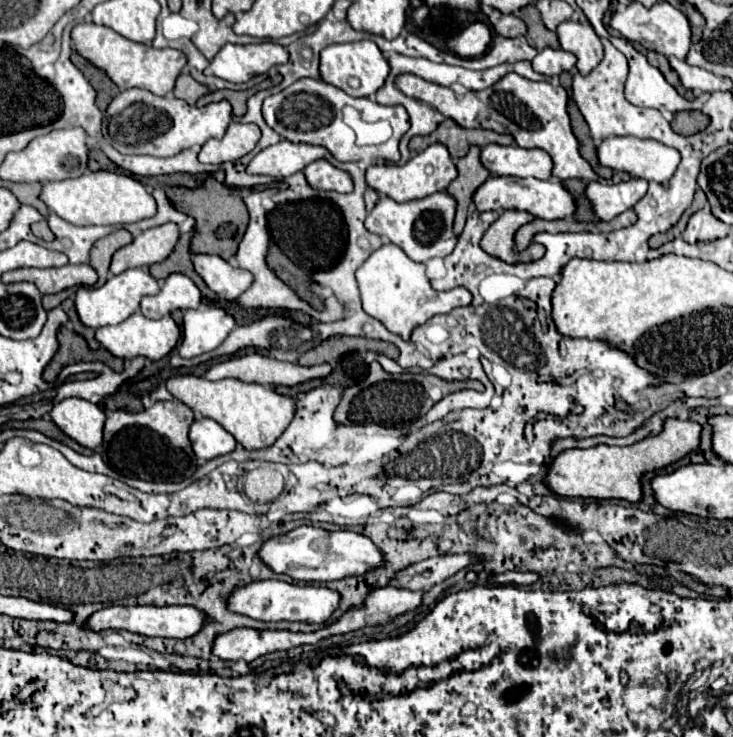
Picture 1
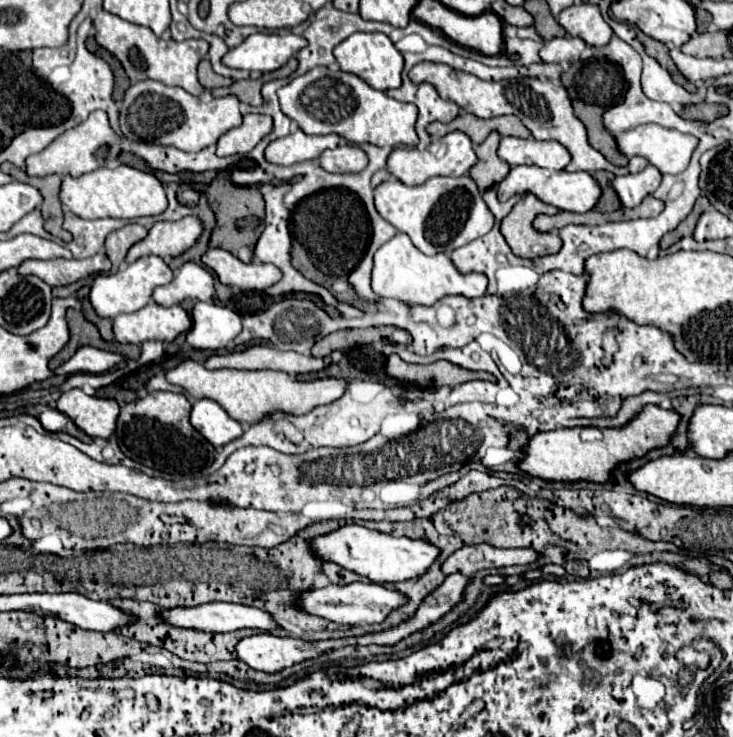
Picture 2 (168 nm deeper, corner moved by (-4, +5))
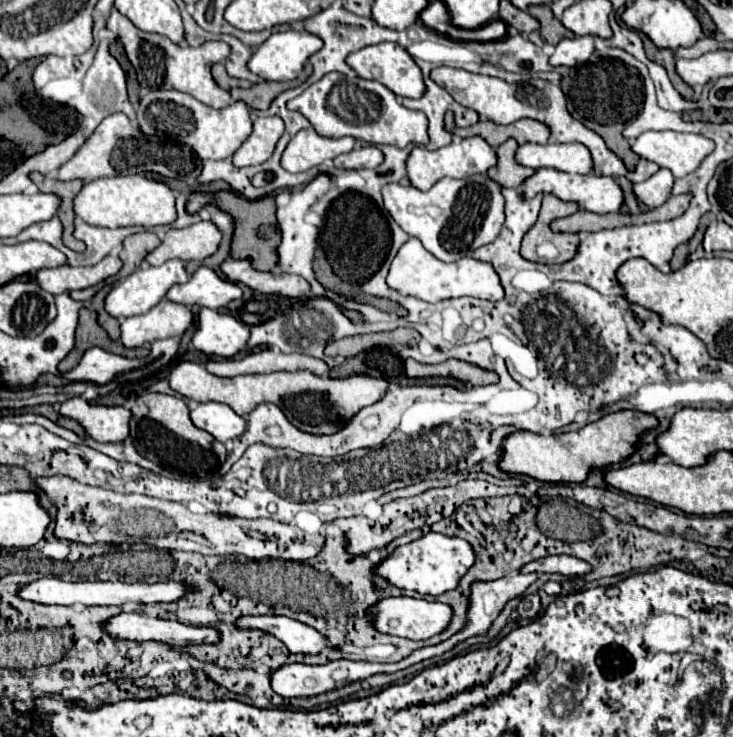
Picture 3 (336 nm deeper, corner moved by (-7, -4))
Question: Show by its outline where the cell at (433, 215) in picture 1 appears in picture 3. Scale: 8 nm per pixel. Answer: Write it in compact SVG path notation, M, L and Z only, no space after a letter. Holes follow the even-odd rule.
M487 175L465 179L445 177L427 191L419 191L411 185L403 187L399 183L389 183L383 187L383 203L405 233L419 239L433 257L445 263L469 257L481 245L495 241L505 221L501 187Z

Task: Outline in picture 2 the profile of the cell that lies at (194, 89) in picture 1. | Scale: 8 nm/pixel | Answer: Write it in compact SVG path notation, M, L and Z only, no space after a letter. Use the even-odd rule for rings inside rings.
M204 58L204 60L200 62L200 66L198 66L198 78L200 78L202 86L208 88L208 90L218 88L218 86L230 86L230 84L234 82L232 78L224 78L224 76L216 74L216 72L212 70L212 64L210 64L208 58Z

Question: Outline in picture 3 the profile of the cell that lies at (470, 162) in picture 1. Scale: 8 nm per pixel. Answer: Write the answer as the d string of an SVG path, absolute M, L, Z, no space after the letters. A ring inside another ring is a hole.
M507 139L503 145L499 145L495 149L499 161L495 167L491 167L487 171L487 175L501 187L513 187L517 189L527 177L531 177L535 173L535 169L529 167L521 167L515 163L515 149L517 149L517 141L515 139Z

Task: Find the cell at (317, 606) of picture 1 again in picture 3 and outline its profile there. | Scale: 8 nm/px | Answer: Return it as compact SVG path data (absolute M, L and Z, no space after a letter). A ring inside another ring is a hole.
M385 597L375 609L375 627L387 635L429 639L449 621L449 607L415 597Z

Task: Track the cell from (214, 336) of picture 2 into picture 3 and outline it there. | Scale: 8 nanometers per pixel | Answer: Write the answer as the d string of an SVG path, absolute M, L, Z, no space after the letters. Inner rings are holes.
M201 309L197 319L197 331L193 335L193 345L201 353L233 357L247 345L247 339L249 325L237 321L229 313Z

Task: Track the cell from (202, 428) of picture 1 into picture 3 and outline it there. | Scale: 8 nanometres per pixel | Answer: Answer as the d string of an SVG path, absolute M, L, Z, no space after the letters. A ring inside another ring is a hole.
M199 403L191 409L191 421L195 427L211 433L219 443L227 443L245 433L245 419L223 403Z

